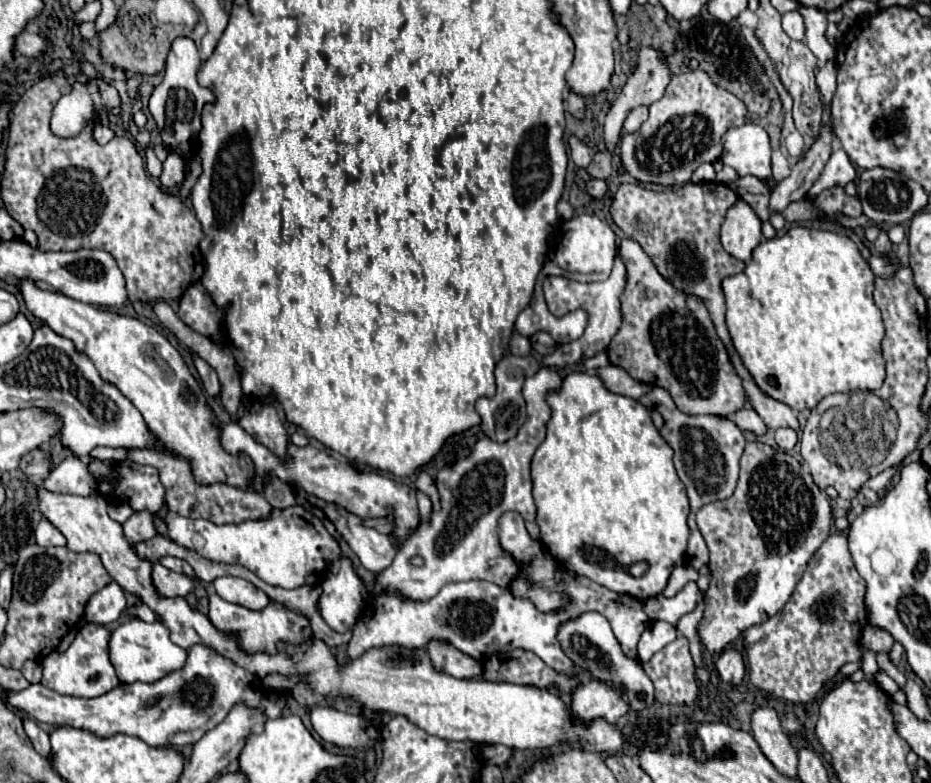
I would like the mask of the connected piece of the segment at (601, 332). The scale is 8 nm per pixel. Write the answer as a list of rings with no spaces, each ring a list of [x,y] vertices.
[[[617,256],[615,266],[613,266],[611,276],[603,282],[591,282],[591,284],[581,284],[577,280],[567,280],[563,276],[549,276],[543,282],[543,290],[545,290],[545,300],[549,304],[549,310],[555,316],[563,316],[567,312],[573,310],[585,310],[589,314],[589,322],[587,328],[583,332],[583,336],[575,342],[557,346],[554,352],[547,354],[543,358],[545,366],[581,366],[581,358],[593,358],[599,352],[603,352],[611,338],[615,336],[615,332],[621,326],[621,308],[619,308],[619,296],[625,288],[625,264],[621,262],[621,258]]]

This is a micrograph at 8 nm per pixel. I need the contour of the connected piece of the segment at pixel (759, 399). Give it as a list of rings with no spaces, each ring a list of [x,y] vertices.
[[[733,354],[731,360],[733,360],[735,368],[737,368],[737,374],[743,380],[743,386],[745,386],[745,392],[747,392],[747,398],[749,398],[753,410],[763,418],[763,422],[767,424],[767,428],[773,428],[773,430],[777,430],[777,428],[793,428],[793,430],[799,430],[797,414],[789,406],[785,406],[785,404],[781,404],[781,402],[765,396],[755,386],[753,378],[749,376],[747,368],[741,364],[741,360],[739,360],[737,354]]]

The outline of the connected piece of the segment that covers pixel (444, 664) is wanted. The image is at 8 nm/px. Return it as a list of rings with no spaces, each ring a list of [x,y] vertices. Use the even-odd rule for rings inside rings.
[[[431,642],[427,646],[429,656],[433,658],[433,666],[435,670],[441,670],[453,678],[477,678],[483,672],[481,662],[461,654],[459,650],[455,650],[449,644],[441,644],[441,642]]]

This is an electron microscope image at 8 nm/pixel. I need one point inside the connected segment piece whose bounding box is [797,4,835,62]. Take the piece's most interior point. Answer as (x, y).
(815, 22)

